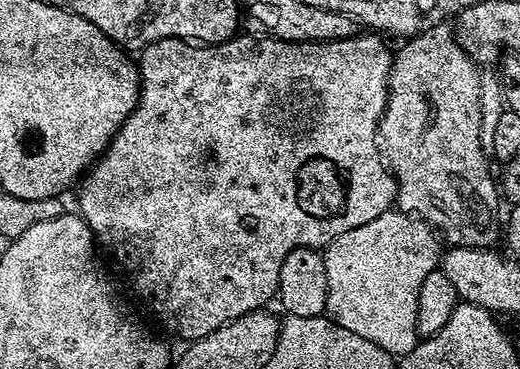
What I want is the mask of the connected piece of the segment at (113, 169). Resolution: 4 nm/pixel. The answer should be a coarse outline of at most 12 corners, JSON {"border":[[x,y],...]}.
{"border":[[161,39],[77,214],[193,341],[391,210],[391,48]]}

